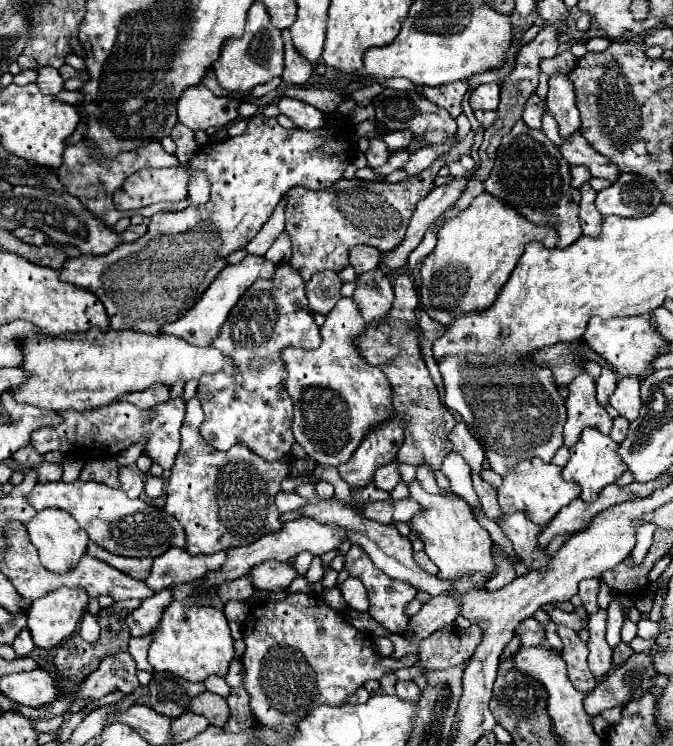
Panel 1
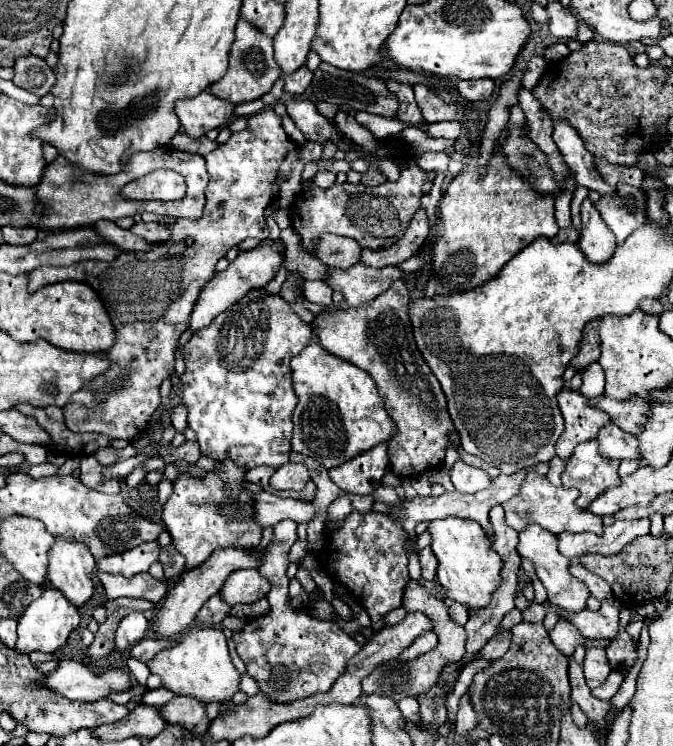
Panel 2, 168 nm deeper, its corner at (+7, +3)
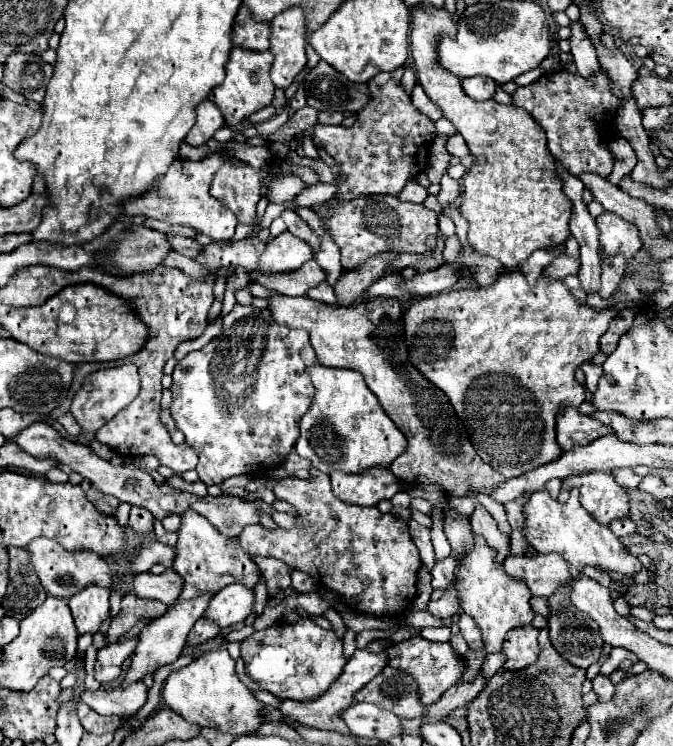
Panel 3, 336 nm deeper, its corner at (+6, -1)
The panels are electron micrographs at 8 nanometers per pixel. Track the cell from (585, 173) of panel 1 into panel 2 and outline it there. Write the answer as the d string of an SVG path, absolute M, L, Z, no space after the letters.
M559 193L559 195L557 195L557 201L555 201L557 225L559 225L561 229L569 229L569 227L571 227L571 211L569 211L571 197L573 197L573 193L569 193L569 195L563 195L563 193Z

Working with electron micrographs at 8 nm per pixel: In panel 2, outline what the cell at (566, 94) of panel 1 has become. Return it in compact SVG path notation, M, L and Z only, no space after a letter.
M555 121L553 139L563 155L563 161L575 173L577 185L583 185L589 191L597 191L599 195L617 193L615 187L601 181L601 175L597 175L597 169L593 167L593 155L583 147L581 137L567 121Z

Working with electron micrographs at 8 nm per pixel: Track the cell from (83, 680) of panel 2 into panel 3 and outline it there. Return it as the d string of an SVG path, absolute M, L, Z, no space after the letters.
M114 681L112 685L100 687L96 691L80 693L80 701L92 707L96 713L120 715L124 719L136 713L146 703L146 697L148 697L148 687L142 681L130 683L128 687L122 687L122 683Z

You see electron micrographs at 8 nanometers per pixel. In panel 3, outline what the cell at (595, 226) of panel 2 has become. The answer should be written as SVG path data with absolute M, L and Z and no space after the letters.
M600 251L600 261L602 261L602 277L600 277L598 295L602 299L608 299L616 291L618 283L622 281L622 271L626 267L626 259L622 255L610 257L604 251Z

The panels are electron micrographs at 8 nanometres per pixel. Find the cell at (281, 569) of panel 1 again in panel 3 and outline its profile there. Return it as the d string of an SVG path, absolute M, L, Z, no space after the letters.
M234 583L214 595L204 617L214 619L220 627L232 627L242 623L254 609L254 591Z

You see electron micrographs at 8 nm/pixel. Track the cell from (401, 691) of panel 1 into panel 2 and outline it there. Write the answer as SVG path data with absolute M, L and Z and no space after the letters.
M405 697L405 699L401 699L397 705L399 705L399 709L401 709L401 713L403 713L403 717L405 717L407 721L417 723L417 727L421 725L421 717L419 717L419 703L417 703L417 699L415 699L415 697Z

